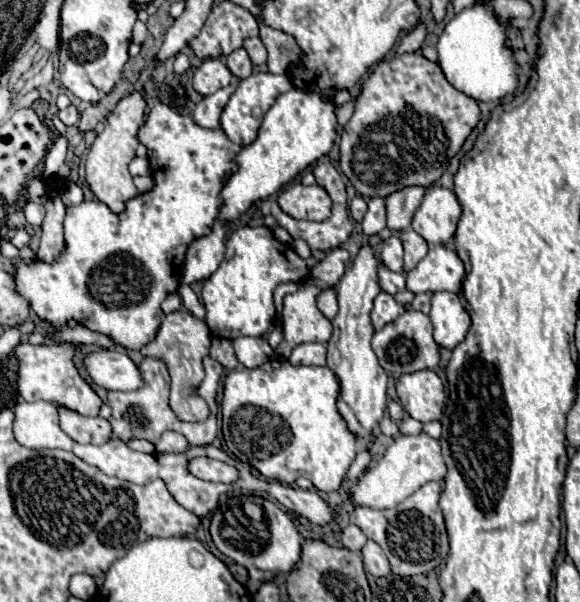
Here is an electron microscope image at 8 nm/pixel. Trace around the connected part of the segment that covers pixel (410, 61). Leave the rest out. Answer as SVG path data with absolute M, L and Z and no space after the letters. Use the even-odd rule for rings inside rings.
M421 52L387 58L363 84L363 90L355 102L355 112L343 128L339 146L341 172L351 180L363 198L389 196L405 186L431 186L441 178L449 160L459 152L465 138L479 122L479 116L481 112L477 102L463 92L457 92L457 88L445 80L441 68L421 56Z

